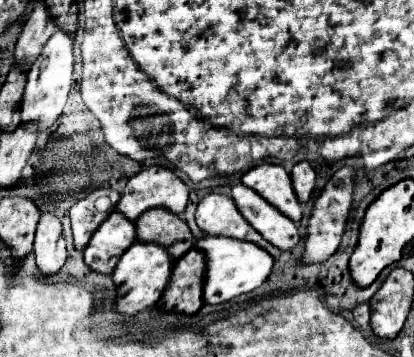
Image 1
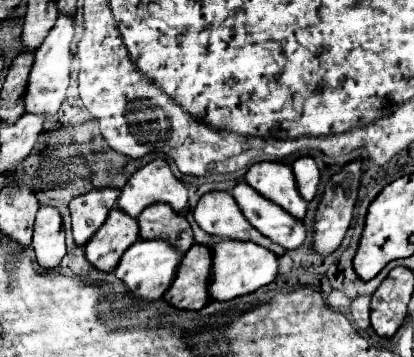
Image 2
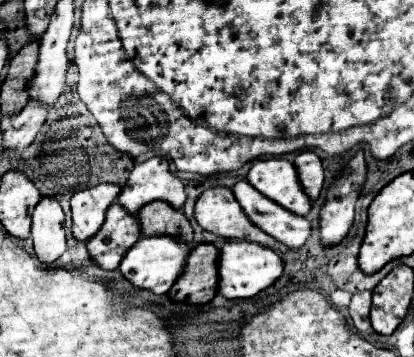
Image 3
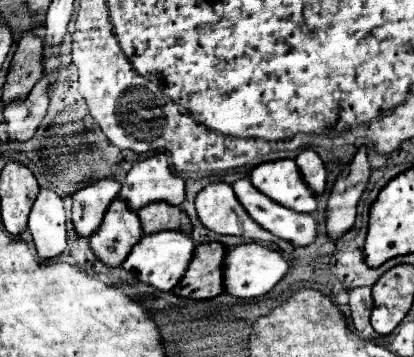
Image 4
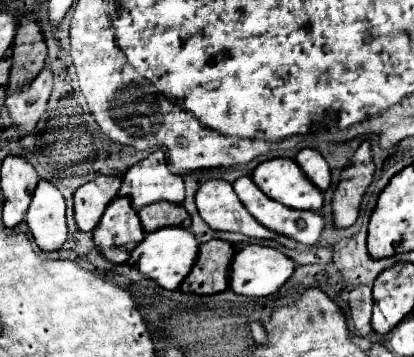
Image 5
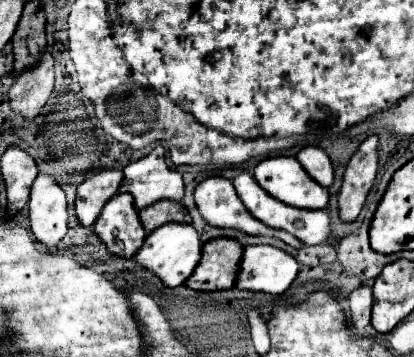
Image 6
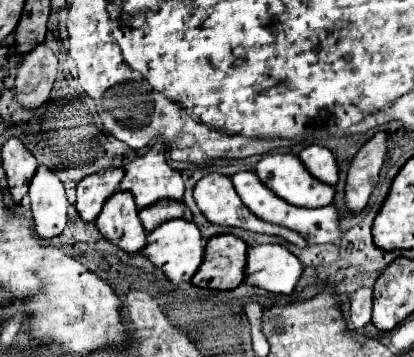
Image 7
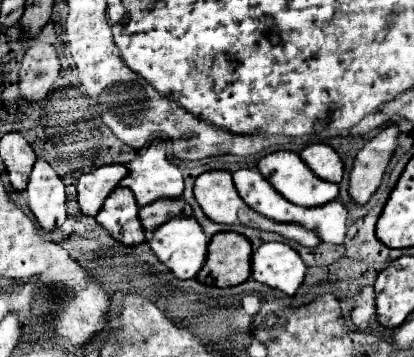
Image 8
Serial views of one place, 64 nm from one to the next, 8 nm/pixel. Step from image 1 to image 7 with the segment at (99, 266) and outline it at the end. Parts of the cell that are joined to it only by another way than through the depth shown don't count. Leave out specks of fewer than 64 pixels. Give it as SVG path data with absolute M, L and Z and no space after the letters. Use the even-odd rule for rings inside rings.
M114 192L94 220L104 238L126 252L138 252L146 244L146 230L138 218L138 206L130 192Z

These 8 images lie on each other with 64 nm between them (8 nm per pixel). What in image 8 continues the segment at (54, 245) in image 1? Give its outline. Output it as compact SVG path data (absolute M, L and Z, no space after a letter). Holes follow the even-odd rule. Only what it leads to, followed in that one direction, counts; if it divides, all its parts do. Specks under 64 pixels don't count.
M38 158L28 180L28 206L44 230L54 230L66 220L66 194L62 178Z

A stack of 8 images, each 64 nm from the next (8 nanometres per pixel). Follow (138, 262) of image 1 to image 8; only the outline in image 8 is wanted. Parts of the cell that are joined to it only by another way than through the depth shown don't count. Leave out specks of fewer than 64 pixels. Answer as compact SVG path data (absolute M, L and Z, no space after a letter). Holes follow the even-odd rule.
M180 216L180 218L172 218L166 224L162 224L160 228L156 228L156 232L152 232L148 236L148 242L154 250L154 254L182 280L186 278L194 278L204 262L206 262L206 254L208 254L208 242L210 238L204 234L202 226L196 222L194 216Z

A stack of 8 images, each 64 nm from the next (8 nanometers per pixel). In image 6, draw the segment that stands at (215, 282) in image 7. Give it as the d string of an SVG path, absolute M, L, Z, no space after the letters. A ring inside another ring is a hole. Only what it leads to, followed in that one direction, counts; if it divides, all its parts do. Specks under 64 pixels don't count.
M214 238L204 244L196 272L186 280L194 290L230 290L236 286L244 246L234 238Z

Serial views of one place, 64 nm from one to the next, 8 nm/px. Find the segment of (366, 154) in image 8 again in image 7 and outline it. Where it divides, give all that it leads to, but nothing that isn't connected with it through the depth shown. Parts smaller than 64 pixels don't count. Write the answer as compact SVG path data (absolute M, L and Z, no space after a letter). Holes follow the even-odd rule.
M376 132L354 156L346 178L346 204L352 212L360 212L366 206L374 186L378 184L386 152L388 152L388 134Z

